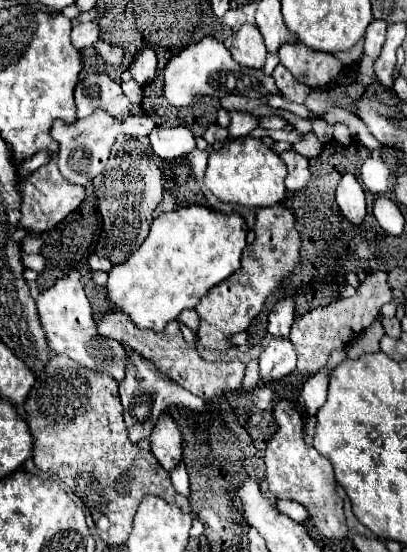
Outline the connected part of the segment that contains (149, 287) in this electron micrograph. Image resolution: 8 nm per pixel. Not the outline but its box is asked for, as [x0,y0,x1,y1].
[107,206,247,330]

